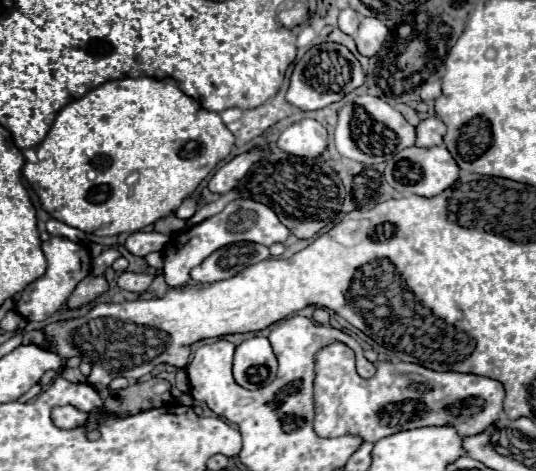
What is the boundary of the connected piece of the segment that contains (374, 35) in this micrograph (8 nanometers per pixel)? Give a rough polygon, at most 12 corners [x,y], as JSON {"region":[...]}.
{"region":[[362,18],[354,36],[358,52],[378,54],[386,40],[382,20]]}

